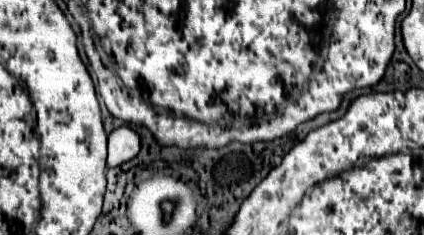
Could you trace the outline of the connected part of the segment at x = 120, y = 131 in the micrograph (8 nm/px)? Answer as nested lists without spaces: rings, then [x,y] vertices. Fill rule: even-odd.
[[[118,127],[108,135],[108,169],[120,167],[122,163],[136,157],[140,151],[140,137],[130,127]]]

